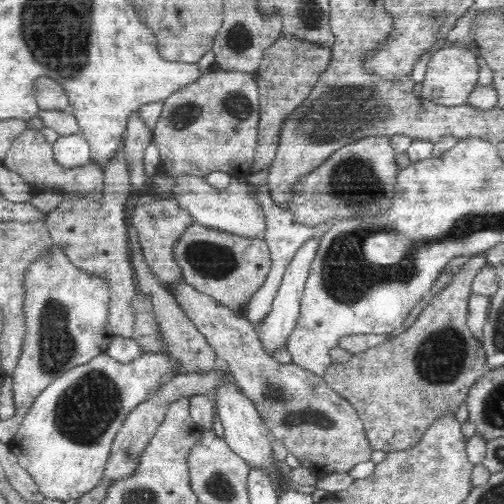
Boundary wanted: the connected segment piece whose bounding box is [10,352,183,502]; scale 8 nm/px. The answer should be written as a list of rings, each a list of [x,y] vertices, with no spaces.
[[[166,352],[144,353],[128,363],[119,362],[107,353],[102,353],[86,364],[71,368],[40,392],[30,410],[26,412],[10,442],[16,462],[28,471],[46,498],[63,502],[80,498],[101,481],[112,443],[132,408],[152,396],[159,387],[181,371],[183,368],[180,361]]]

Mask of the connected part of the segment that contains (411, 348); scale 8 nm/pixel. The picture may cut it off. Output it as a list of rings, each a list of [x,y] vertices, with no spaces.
[[[485,252],[482,254],[476,254],[476,256],[468,257],[466,264],[454,274],[454,280],[450,280],[450,284],[441,290],[423,309],[423,311],[416,317],[414,324],[410,326],[405,332],[399,333],[396,336],[392,336],[386,342],[382,342],[374,348],[368,348],[361,353],[356,353],[343,363],[331,363],[326,369],[326,372],[322,375],[323,379],[327,382],[327,385],[336,391],[340,396],[343,396],[352,406],[355,408],[360,420],[363,422],[363,427],[365,428],[367,439],[370,445],[372,445],[373,450],[380,450],[387,452],[394,452],[400,450],[408,450],[412,446],[416,446],[420,442],[420,438],[424,436],[424,432],[442,416],[446,416],[448,412],[455,414],[460,408],[462,402],[467,399],[467,394],[469,388],[488,370],[487,366],[487,356],[485,355],[485,350],[483,343],[478,341],[472,332],[470,332],[466,314],[468,314],[468,298],[472,294],[471,286],[474,277],[480,272],[480,269],[486,266],[487,260],[485,257]]]

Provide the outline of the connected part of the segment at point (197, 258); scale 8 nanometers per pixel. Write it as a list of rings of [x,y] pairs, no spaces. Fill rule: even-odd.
[[[196,222],[176,240],[172,255],[182,269],[185,282],[218,304],[242,315],[242,310],[248,308],[250,298],[264,284],[271,268],[271,254],[264,239],[246,238]]]

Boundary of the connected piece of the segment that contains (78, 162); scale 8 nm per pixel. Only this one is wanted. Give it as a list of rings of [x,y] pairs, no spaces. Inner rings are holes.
[[[82,134],[58,137],[53,142],[53,158],[66,168],[78,168],[91,162],[91,148]]]

